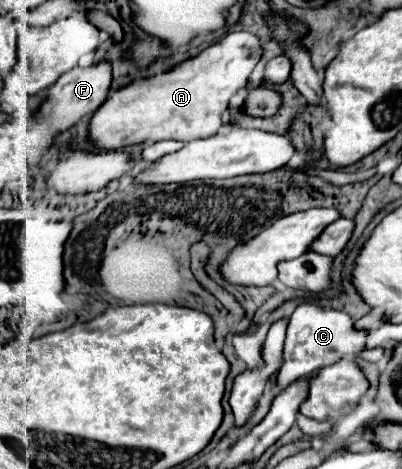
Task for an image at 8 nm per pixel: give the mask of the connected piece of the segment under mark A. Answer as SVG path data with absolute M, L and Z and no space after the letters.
M228 32L224 38L204 48L198 56L176 64L172 70L138 78L114 92L92 116L90 138L96 146L116 150L146 140L210 138L222 126L222 112L230 98L246 86L246 80L262 60L262 44L252 32Z

